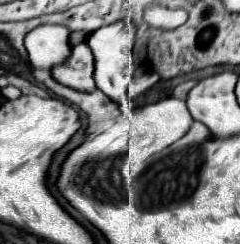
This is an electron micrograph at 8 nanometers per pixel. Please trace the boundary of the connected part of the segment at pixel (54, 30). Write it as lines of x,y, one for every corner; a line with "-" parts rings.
41,24
25,34
25,50
33,68
51,70
71,52
69,30
59,24

